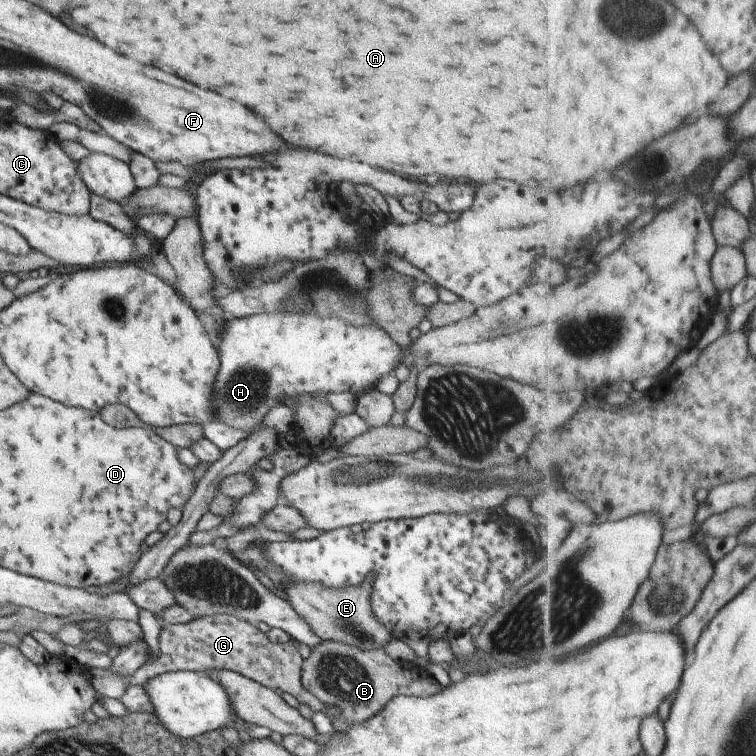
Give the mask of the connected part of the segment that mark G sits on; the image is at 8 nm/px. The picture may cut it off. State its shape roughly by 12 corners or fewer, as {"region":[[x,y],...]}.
{"region":[[231,614],[163,625],[157,658],[131,676],[88,668],[119,700],[157,674],[225,668],[311,712],[292,640],[272,642]]}

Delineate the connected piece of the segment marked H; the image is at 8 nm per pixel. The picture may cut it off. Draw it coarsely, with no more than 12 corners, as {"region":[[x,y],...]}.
{"region":[[266,312],[216,330],[215,422],[393,373],[378,326]]}

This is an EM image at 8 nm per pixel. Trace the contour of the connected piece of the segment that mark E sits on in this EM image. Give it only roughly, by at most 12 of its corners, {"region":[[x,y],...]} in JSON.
{"region":[[281,584],[317,634],[360,649],[392,639],[368,589]]}

